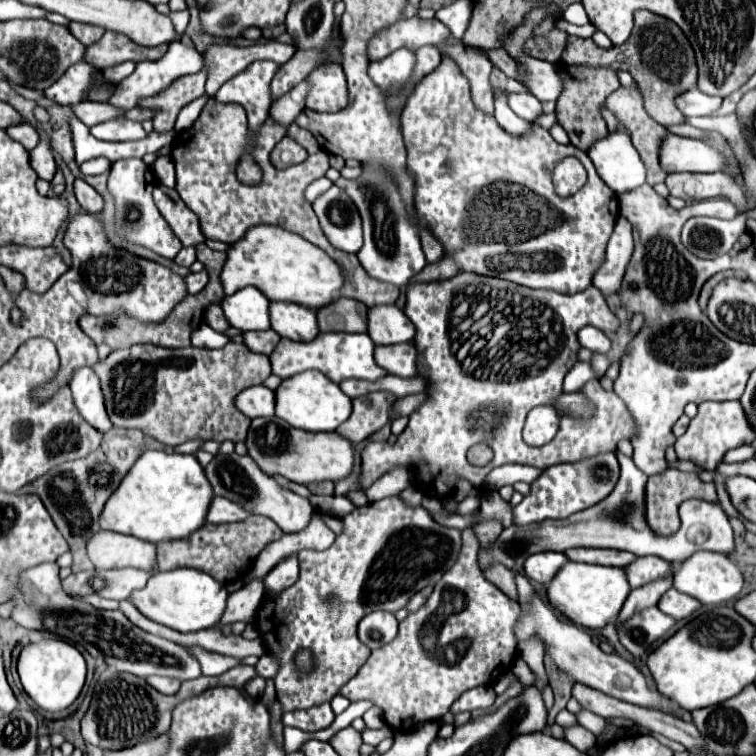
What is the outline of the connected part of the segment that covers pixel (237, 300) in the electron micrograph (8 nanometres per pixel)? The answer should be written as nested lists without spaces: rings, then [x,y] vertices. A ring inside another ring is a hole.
[[[245,287],[221,301],[231,327],[241,331],[265,331],[271,327],[269,299],[257,287]]]

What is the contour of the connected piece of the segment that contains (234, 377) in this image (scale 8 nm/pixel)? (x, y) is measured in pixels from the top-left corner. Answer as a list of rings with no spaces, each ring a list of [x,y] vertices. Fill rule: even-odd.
[[[229,341],[225,347],[213,351],[197,347],[167,349],[159,345],[133,345],[129,349],[111,351],[103,361],[97,361],[93,369],[101,379],[105,407],[111,423],[115,427],[139,429],[169,447],[177,447],[195,437],[203,441],[213,439],[219,443],[225,439],[231,439],[233,443],[245,439],[251,419],[239,413],[235,407],[235,397],[247,387],[261,385],[271,375],[269,357],[253,353],[241,341]]]

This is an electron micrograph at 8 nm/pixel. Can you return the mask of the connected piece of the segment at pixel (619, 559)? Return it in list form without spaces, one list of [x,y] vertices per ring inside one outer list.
[[[567,549],[565,555],[571,561],[581,561],[581,563],[595,563],[595,565],[611,565],[611,567],[627,567],[631,565],[637,555],[629,551],[615,551],[615,549]]]

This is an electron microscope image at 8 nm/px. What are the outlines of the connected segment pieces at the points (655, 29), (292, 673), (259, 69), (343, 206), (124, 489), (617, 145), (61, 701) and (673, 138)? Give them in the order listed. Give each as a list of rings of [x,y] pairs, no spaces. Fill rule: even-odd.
[[[639,11],[635,13],[635,27],[627,43],[611,49],[601,49],[593,43],[593,39],[581,39],[571,35],[561,59],[565,65],[609,67],[629,71],[643,93],[645,111],[649,117],[653,117],[665,127],[685,123],[685,115],[675,109],[675,97],[679,97],[679,93],[685,93],[687,89],[697,87],[697,61],[691,43],[673,21],[651,11]]]
[[[397,495],[373,501],[365,507],[355,507],[349,515],[341,517],[341,523],[343,531],[337,535],[335,543],[329,549],[299,551],[299,581],[279,593],[267,591],[255,615],[253,625],[257,627],[259,637],[263,639],[267,653],[271,653],[279,663],[279,671],[273,681],[277,687],[277,699],[283,705],[283,713],[331,701],[337,695],[339,687],[355,677],[355,673],[365,665],[367,657],[371,655],[371,651],[357,637],[357,623],[377,609],[391,613],[403,609],[413,593],[421,591],[427,585],[435,585],[443,577],[443,573],[451,569],[461,549],[461,531],[439,525],[425,507],[411,507]],[[303,647],[313,651],[317,663],[315,671],[309,675],[297,673],[293,665],[295,653]]]
[[[255,61],[245,71],[229,79],[215,95],[219,103],[239,103],[247,111],[249,135],[254,137],[269,117],[271,91],[269,83],[279,69],[271,61]]]
[[[333,185],[313,203],[313,209],[325,237],[333,247],[347,253],[357,253],[363,247],[359,211],[343,189]]]
[[[145,451],[133,465],[131,473],[127,473],[127,477],[121,481],[119,489],[105,503],[105,509],[101,513],[101,529],[133,535],[151,543],[183,539],[205,525],[207,509],[211,507],[213,497],[215,493],[211,489],[211,483],[207,481],[203,467],[193,455],[181,455],[171,451]]]
[[[609,133],[587,151],[599,177],[617,195],[629,193],[645,183],[647,169],[627,133]]]
[[[43,639],[39,643],[29,643],[23,647],[17,663],[17,673],[23,689],[35,701],[37,707],[45,711],[67,709],[81,693],[87,677],[87,663],[83,655],[63,639]]]
[[[667,135],[663,139],[659,159],[661,159],[661,167],[667,173],[675,173],[675,171],[715,173],[735,167],[727,155],[707,145],[705,141],[679,137],[679,135]]]

